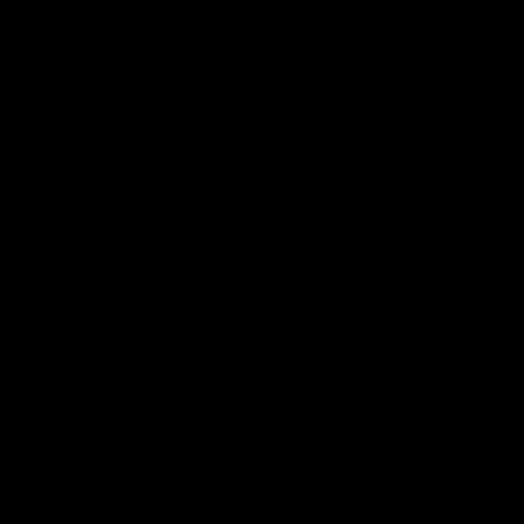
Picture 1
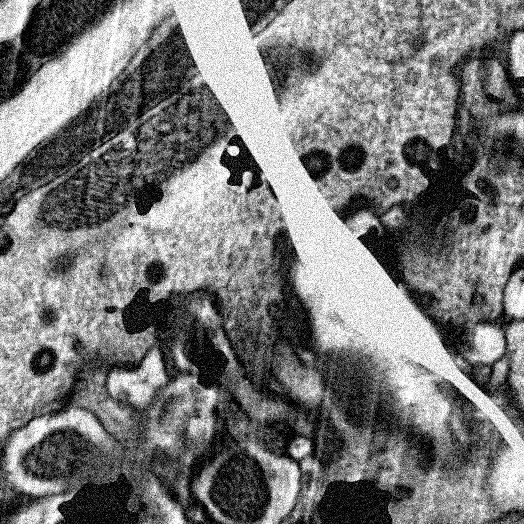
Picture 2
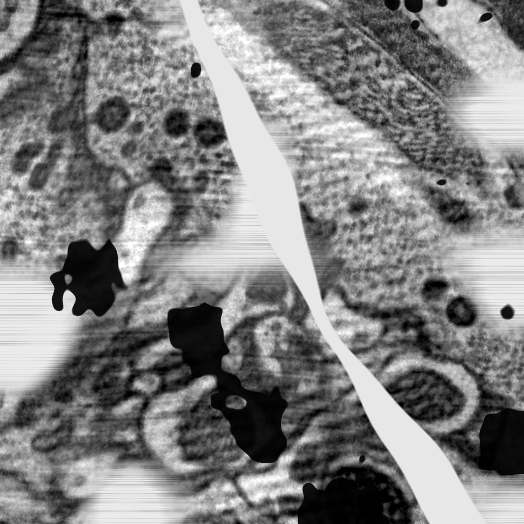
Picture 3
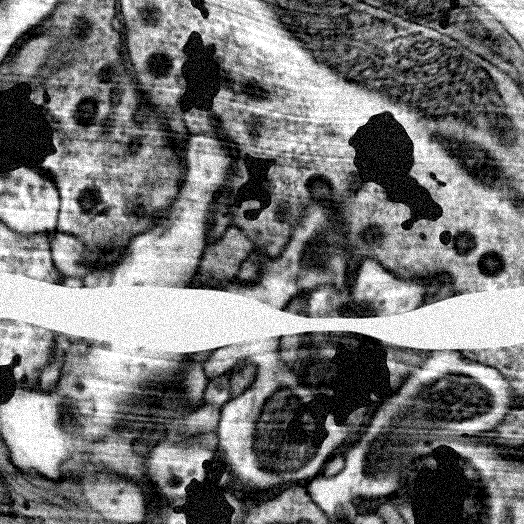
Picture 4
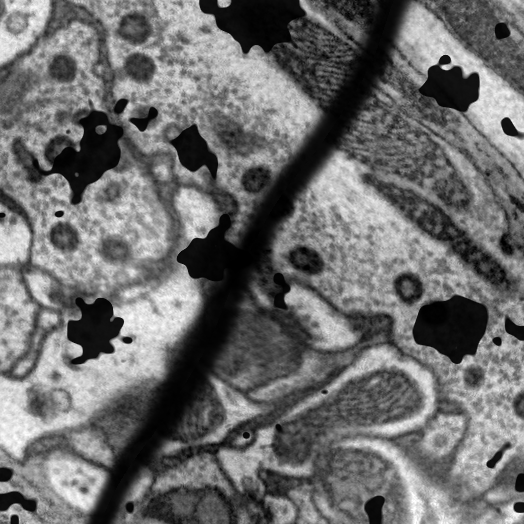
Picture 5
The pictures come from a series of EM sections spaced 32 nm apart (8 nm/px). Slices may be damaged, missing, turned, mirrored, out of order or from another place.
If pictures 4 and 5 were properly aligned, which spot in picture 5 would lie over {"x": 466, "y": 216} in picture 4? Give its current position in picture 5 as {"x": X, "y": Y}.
{"x": 411, "y": 261}

